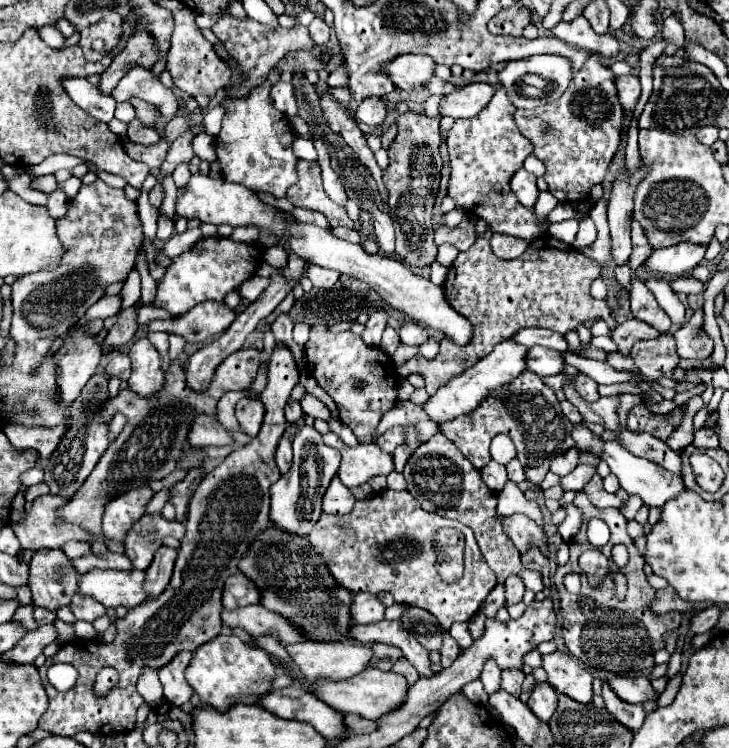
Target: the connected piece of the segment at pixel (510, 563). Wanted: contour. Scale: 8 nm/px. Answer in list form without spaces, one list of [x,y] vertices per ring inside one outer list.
[[[435,433],[427,443],[423,443],[409,457],[403,475],[407,479],[407,491],[421,503],[423,509],[439,513],[439,515],[443,515],[447,519],[461,521],[463,525],[471,527],[471,531],[475,533],[475,539],[477,539],[477,543],[481,547],[481,553],[485,557],[485,561],[489,563],[489,567],[497,575],[499,585],[509,575],[519,575],[527,589],[531,589],[535,593],[543,589],[541,573],[521,567],[519,551],[515,549],[515,545],[511,545],[511,539],[505,535],[505,531],[501,527],[501,517],[495,515],[497,493],[491,491],[483,483],[479,471],[467,459],[461,457],[461,453],[457,451],[453,441],[443,437],[443,433]]]

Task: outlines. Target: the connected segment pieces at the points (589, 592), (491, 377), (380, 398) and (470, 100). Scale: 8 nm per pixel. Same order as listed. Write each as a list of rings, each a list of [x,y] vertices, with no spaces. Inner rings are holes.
[[[583,491],[577,493],[573,503],[581,509],[585,519],[583,519],[583,525],[581,525],[579,533],[573,539],[569,539],[569,543],[567,543],[569,549],[571,549],[569,563],[563,565],[563,567],[557,567],[557,573],[553,577],[557,595],[559,595],[559,603],[561,603],[561,615],[563,615],[563,631],[561,631],[561,635],[563,635],[565,647],[569,649],[571,655],[575,655],[579,661],[583,661],[585,665],[589,665],[593,669],[605,669],[605,671],[613,671],[613,673],[647,671],[647,669],[653,667],[653,653],[665,645],[663,643],[663,633],[681,625],[681,613],[679,611],[671,611],[671,613],[663,613],[663,615],[651,613],[647,601],[655,601],[657,591],[647,583],[647,577],[643,573],[645,561],[639,555],[633,539],[625,531],[627,529],[627,519],[623,517],[623,513],[619,509],[615,509],[615,507],[609,507],[609,509],[595,507],[587,499],[587,495]],[[589,517],[601,517],[603,521],[607,521],[607,525],[611,529],[611,541],[605,547],[601,547],[601,551],[605,555],[611,555],[613,541],[615,543],[625,543],[627,549],[629,549],[629,563],[623,569],[623,575],[627,577],[627,595],[625,595],[625,599],[611,597],[603,589],[593,589],[587,583],[587,575],[583,575],[579,571],[577,559],[579,559],[579,555],[583,551],[589,549],[589,541],[587,541],[587,535],[585,535]],[[571,571],[579,573],[581,583],[585,583],[583,591],[577,593],[577,595],[567,593],[565,587],[563,587],[563,575],[571,573]],[[639,591],[645,591],[645,597]]]
[[[509,339],[503,341],[503,343],[499,343],[487,357],[479,359],[471,369],[465,369],[465,373],[459,373],[459,375],[451,377],[445,385],[441,385],[437,389],[437,393],[431,395],[423,403],[423,411],[437,425],[443,425],[447,421],[453,421],[459,415],[467,415],[467,413],[475,411],[485,397],[489,397],[495,389],[501,389],[503,385],[511,383],[525,369],[525,353],[527,353],[527,347],[517,345],[517,343],[509,341]],[[505,349],[521,349],[521,357],[513,355],[513,353],[509,353]]]
[[[311,325],[309,341],[305,345],[305,359],[309,373],[331,395],[337,405],[339,419],[353,429],[359,443],[373,441],[381,417],[397,401],[395,367],[387,353],[377,347],[369,347],[355,333],[333,333],[327,325]]]
[[[469,83],[461,91],[455,91],[445,97],[441,103],[441,115],[453,119],[475,117],[493,97],[495,87],[491,83]]]

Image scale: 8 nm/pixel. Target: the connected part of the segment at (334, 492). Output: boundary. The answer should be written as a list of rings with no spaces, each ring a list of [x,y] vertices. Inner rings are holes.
[[[333,477],[323,497],[323,511],[333,515],[345,515],[353,509],[353,503],[355,503],[353,493],[339,481],[339,477]]]

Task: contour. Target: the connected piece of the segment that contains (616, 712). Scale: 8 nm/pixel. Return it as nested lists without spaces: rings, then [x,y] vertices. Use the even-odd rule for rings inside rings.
[[[603,679],[603,693],[601,693],[603,701],[605,701],[605,707],[607,711],[619,721],[623,723],[625,727],[637,731],[641,725],[643,725],[643,719],[645,719],[645,709],[643,705],[631,705],[631,703],[625,703],[625,701],[619,701],[619,697],[615,697],[615,693],[611,693],[611,687],[607,685],[607,681]]]

